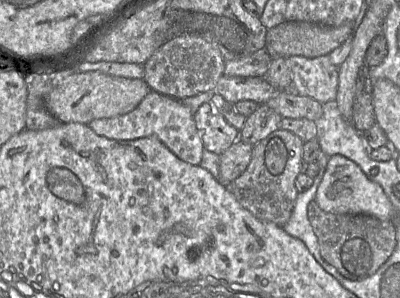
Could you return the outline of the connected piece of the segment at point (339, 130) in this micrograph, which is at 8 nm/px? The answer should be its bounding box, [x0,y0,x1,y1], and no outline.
[314,101,376,182]

